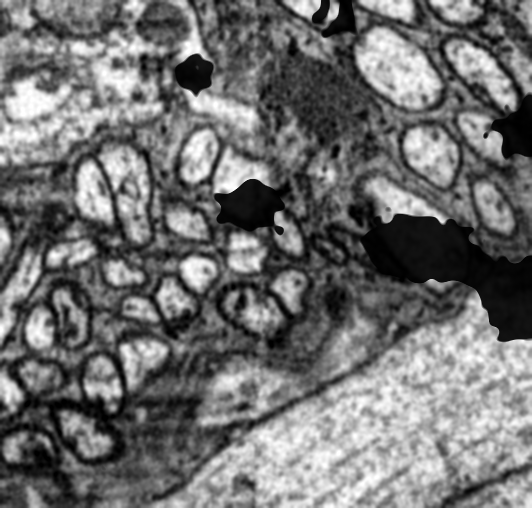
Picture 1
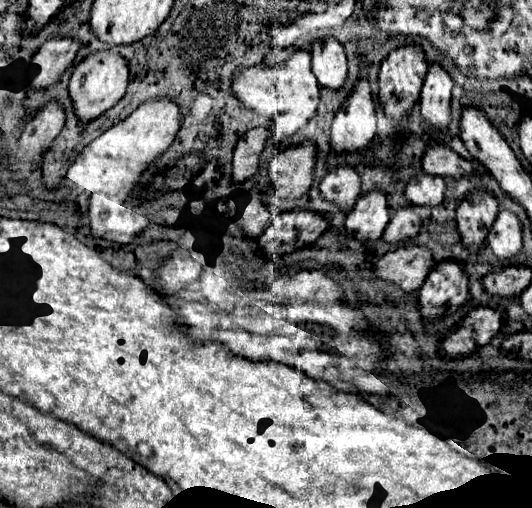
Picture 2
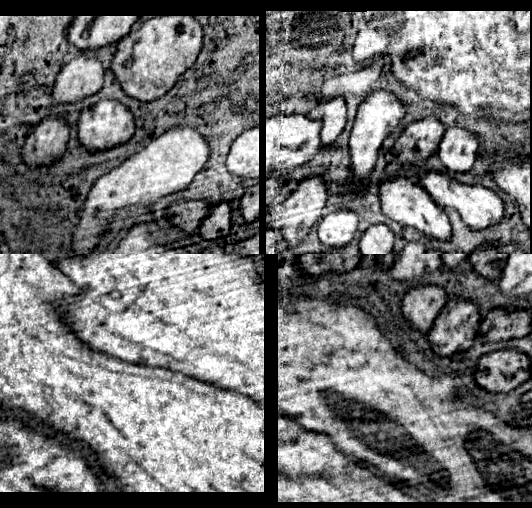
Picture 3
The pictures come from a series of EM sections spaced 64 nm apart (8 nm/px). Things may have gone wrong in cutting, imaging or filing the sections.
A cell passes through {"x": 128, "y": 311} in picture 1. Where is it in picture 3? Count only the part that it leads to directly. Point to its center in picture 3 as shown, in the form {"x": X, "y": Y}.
{"x": 421, "y": 255}

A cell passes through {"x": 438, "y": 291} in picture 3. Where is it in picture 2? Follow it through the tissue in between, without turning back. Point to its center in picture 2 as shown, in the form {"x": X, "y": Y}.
{"x": 407, "y": 265}

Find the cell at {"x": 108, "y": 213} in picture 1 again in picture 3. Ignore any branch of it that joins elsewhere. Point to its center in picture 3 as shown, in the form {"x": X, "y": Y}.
{"x": 458, "y": 150}

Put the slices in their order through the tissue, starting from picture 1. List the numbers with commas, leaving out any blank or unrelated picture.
1, 2, 3

